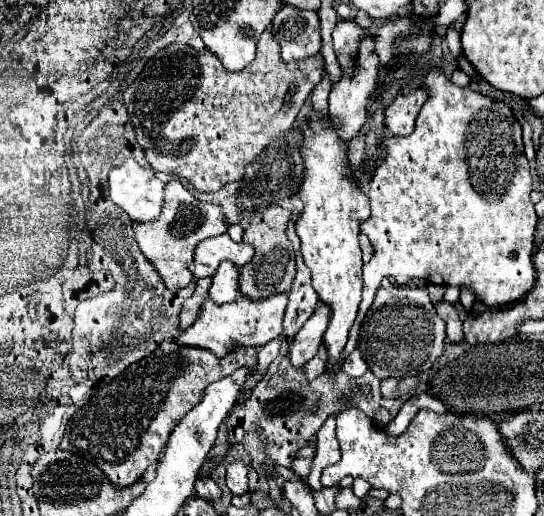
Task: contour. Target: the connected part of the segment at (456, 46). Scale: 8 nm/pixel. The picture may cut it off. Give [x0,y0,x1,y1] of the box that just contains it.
[445,28,462,58]

